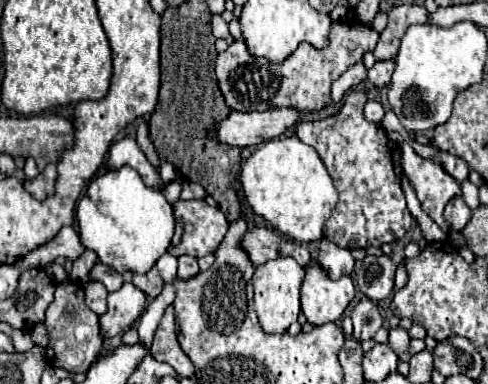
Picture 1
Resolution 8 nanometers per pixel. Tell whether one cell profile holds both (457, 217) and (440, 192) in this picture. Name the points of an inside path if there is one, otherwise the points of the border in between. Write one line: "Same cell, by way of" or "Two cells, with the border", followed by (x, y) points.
Two cells, with the border (454, 230), (446, 222), (444, 210), (447, 203), (453, 197), (462, 195)

